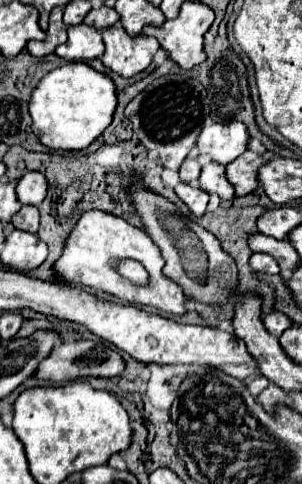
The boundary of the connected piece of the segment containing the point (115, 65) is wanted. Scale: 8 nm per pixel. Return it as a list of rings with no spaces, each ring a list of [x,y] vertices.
[[[119,24],[105,28],[101,34],[105,42],[105,52],[101,56],[103,64],[125,78],[145,70],[151,64],[153,54],[159,50],[157,38],[145,34],[129,36]]]

